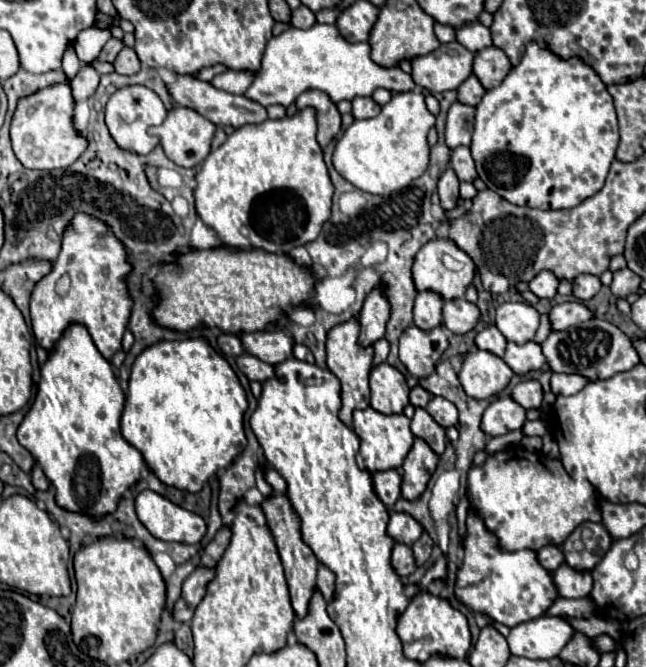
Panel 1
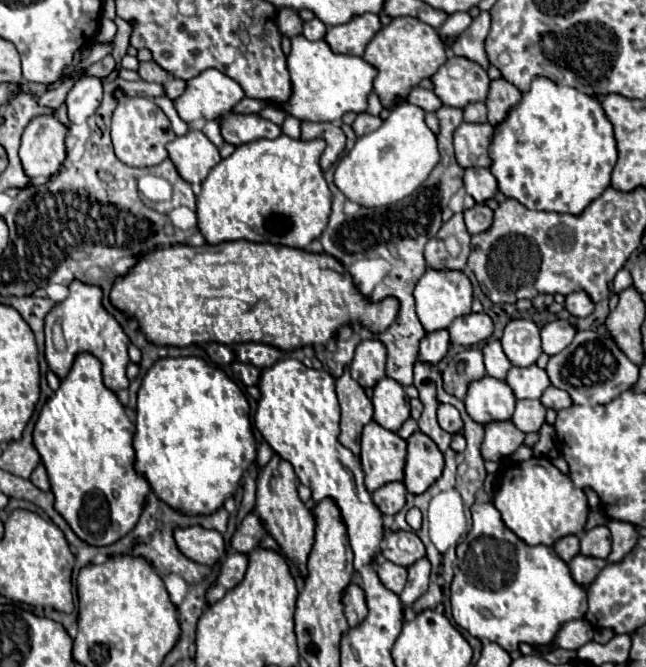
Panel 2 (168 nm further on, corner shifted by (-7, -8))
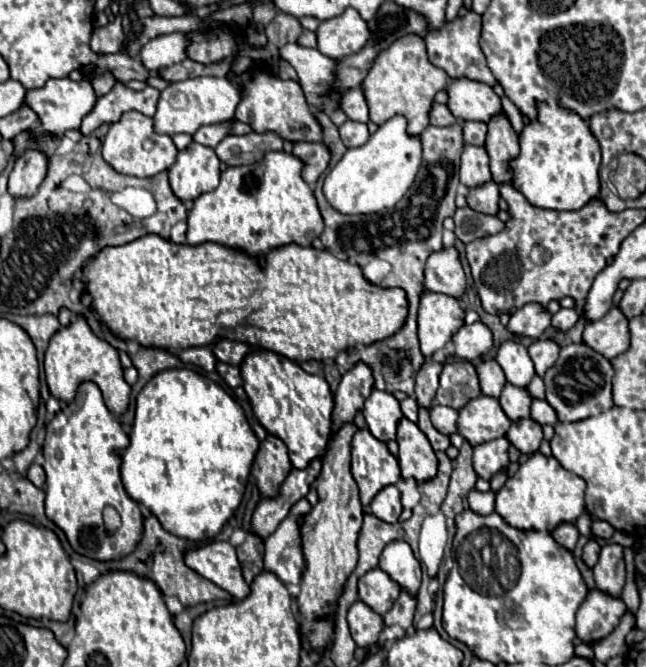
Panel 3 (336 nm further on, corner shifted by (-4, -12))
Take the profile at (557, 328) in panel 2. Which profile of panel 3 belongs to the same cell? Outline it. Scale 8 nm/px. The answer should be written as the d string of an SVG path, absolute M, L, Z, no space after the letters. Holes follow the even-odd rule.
M534 340L528 346L528 354L530 354L530 358L534 362L534 370L540 378L546 374L548 368L554 366L554 362L558 360L558 352L560 352L560 348L552 340Z

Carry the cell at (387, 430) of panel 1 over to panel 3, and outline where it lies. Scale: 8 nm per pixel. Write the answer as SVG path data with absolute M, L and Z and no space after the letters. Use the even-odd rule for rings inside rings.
M362 428L352 438L352 476L360 490L362 506L390 484L400 480L398 460L388 452L386 444L376 440L368 428Z

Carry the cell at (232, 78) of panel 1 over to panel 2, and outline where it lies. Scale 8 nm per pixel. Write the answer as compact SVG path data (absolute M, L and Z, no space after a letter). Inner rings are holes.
M211 68L189 80L183 96L179 96L173 104L179 116L189 124L197 118L213 120L231 110L243 98L245 92L235 80Z

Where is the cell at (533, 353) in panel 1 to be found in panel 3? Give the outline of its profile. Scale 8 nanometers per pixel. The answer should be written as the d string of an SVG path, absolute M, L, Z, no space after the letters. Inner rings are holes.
M506 384L500 398L498 398L504 414L512 420L518 422L522 418L530 416L530 404L532 404L532 396L526 388L514 388L512 384Z

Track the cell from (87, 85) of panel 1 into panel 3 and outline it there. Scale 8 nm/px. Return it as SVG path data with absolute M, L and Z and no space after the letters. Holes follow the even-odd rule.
M50 78L42 88L26 90L26 96L24 96L24 104L36 112L36 116L40 118L40 124L48 132L54 132L58 136L62 136L66 130L80 128L82 116L86 116L86 112L94 108L94 100L96 100L96 94L90 82L86 80L74 82L70 78Z

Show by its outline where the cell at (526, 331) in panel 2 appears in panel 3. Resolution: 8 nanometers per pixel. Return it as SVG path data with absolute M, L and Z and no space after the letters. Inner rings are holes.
M504 342L496 354L496 362L502 366L506 380L512 386L526 388L530 384L534 376L534 364L530 364L530 356L520 342Z

